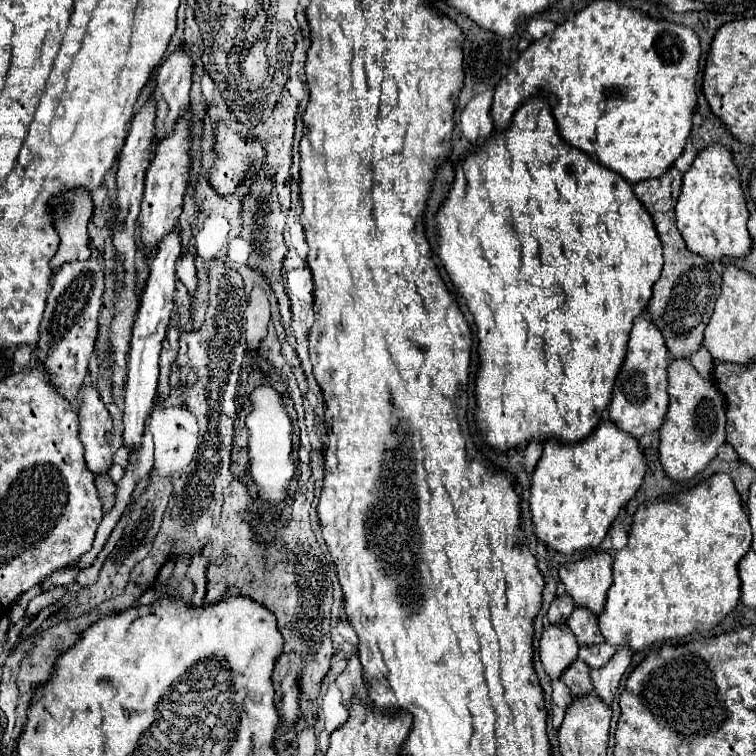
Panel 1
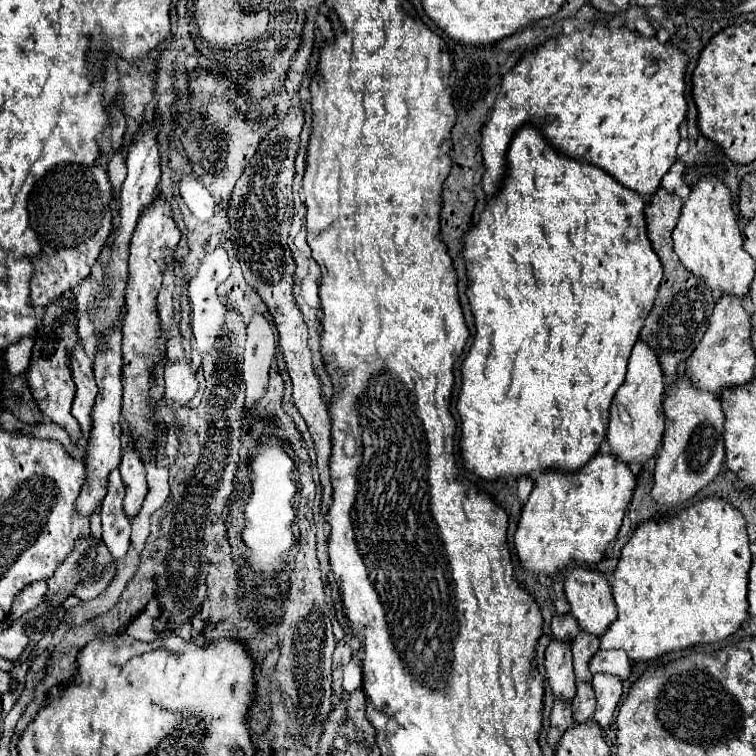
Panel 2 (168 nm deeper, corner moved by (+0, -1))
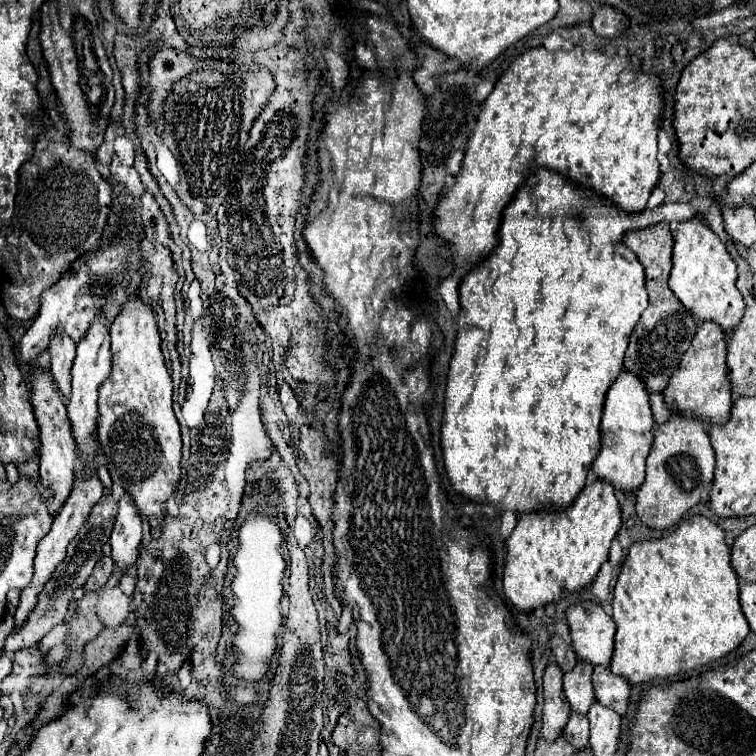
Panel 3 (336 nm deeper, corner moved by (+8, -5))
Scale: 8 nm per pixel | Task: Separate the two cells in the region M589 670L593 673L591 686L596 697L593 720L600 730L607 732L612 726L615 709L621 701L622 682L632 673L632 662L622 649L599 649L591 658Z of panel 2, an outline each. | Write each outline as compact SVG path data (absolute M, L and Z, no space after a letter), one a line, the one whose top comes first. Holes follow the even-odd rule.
M599 649L595 656L591 658L589 670L593 674L608 674L618 677L619 680L624 682L632 673L632 662L622 649Z
M593 674L591 686L596 697L593 720L599 725L600 730L607 732L612 726L615 709L621 701L622 681L608 674Z

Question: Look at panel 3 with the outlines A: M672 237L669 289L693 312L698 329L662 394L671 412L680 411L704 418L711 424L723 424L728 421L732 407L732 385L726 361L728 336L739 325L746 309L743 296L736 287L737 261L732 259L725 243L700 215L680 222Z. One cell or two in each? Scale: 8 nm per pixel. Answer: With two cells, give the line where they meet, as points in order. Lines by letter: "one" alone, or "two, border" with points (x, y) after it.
A: two, border (698, 324), (709, 319), (714, 320), (728, 335)

